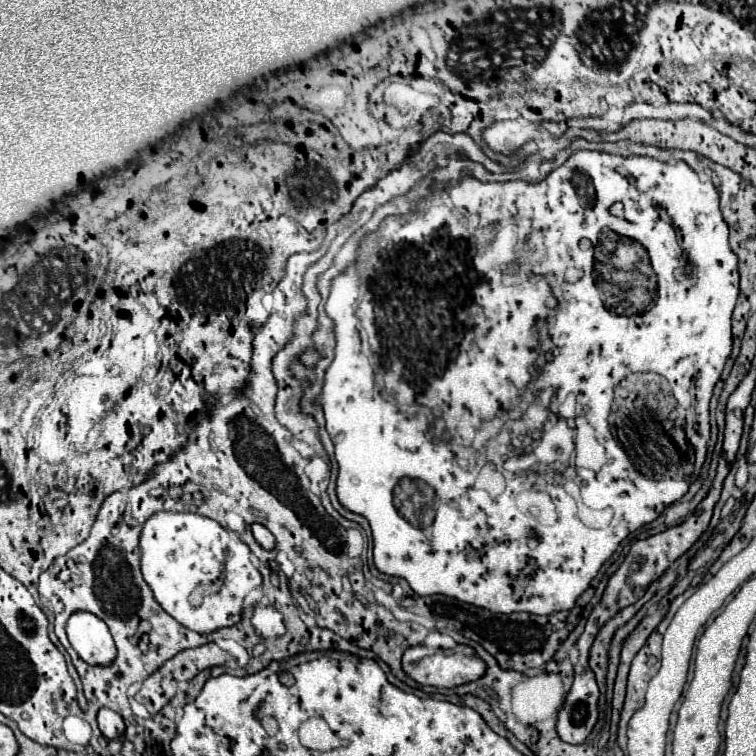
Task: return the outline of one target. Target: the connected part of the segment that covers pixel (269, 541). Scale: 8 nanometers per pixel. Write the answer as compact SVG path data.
M254 522L254 524L250 524L250 530L252 530L256 542L258 542L262 548L266 548L266 550L274 548L274 536L272 536L272 532L270 532L266 526Z

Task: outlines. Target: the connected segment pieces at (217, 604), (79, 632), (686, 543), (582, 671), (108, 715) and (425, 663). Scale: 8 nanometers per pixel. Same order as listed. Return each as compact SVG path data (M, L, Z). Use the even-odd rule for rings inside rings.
M156 512L140 534L142 574L156 602L182 626L214 632L240 620L244 596L262 584L250 562L250 548L216 520L194 512ZM220 580L220 586L218 586Z
M74 612L66 622L66 634L72 648L88 664L106 666L116 656L116 646L106 622L92 612Z
M702 500L702 502L698 504L696 512L690 514L682 524L672 526L672 528L656 534L656 536L638 540L638 542L632 544L628 556L624 558L624 562L620 564L620 568L614 572L614 574L618 574L618 576L612 576L612 578L610 578L610 582L608 582L604 594L602 594L602 600L600 600L598 606L592 610L592 616L588 618L588 624L586 624L588 628L586 628L584 636L582 636L582 640L594 640L598 628L600 628L602 624L606 624L606 620L610 620L610 618L612 618L618 610L622 610L624 606L634 604L638 598L642 598L642 594L646 592L644 588L648 588L648 584L650 584L652 580L656 580L658 576L662 576L664 570L666 570L676 558L680 558L680 556L702 536L702 532L704 532L704 530L708 528L708 524L710 524L710 518L712 518L712 512L714 512L716 502L718 502L718 500Z
M580 658L580 662L576 664L576 670L574 670L574 684L572 684L572 688L570 688L570 692L568 692L560 712L558 712L558 722L556 722L558 736L568 744L582 744L598 720L598 696L600 696L600 692L598 692L598 684L594 680L594 694L592 694L590 682L592 682L592 670L588 670L588 660Z
M102 708L98 712L98 726L106 738L120 738L124 732L122 716L110 708Z
M420 644L420 646L410 646L404 652L404 656L402 656L402 670L404 670L406 676L410 676L412 680L416 680L418 684L438 686L438 688L454 688L454 686L478 680L484 674L486 664L466 644L458 644L456 648L450 648L450 650L428 648L428 646Z

